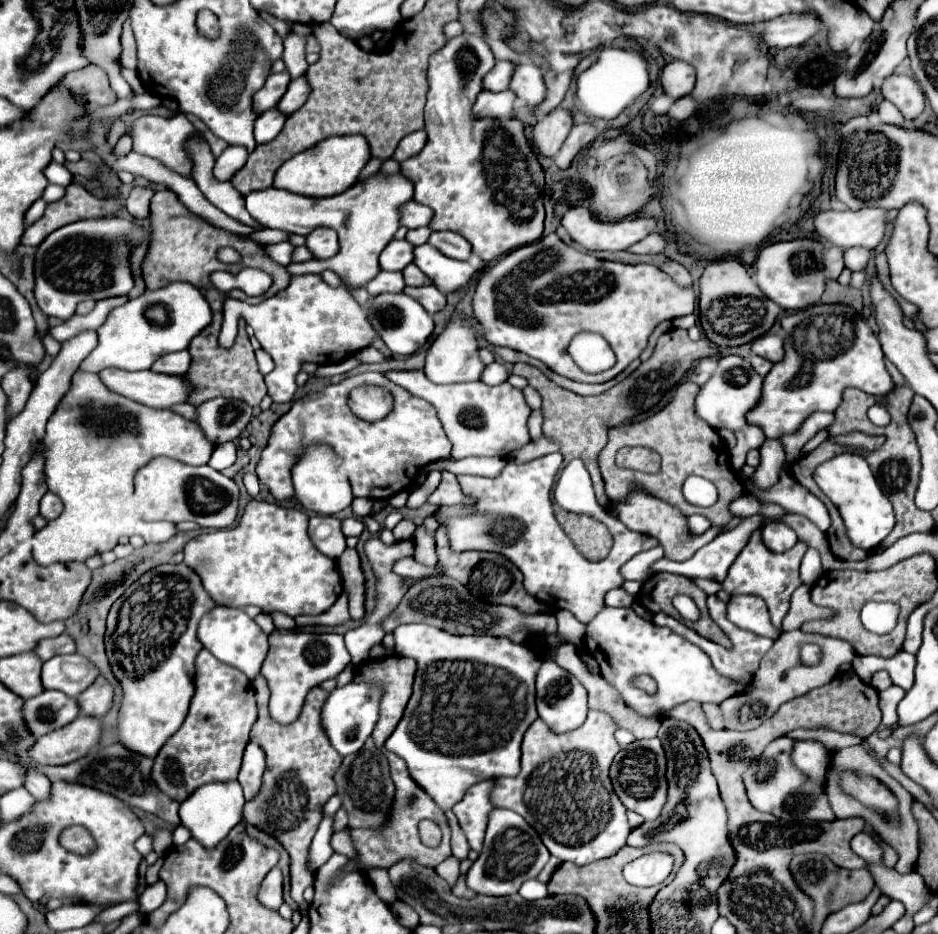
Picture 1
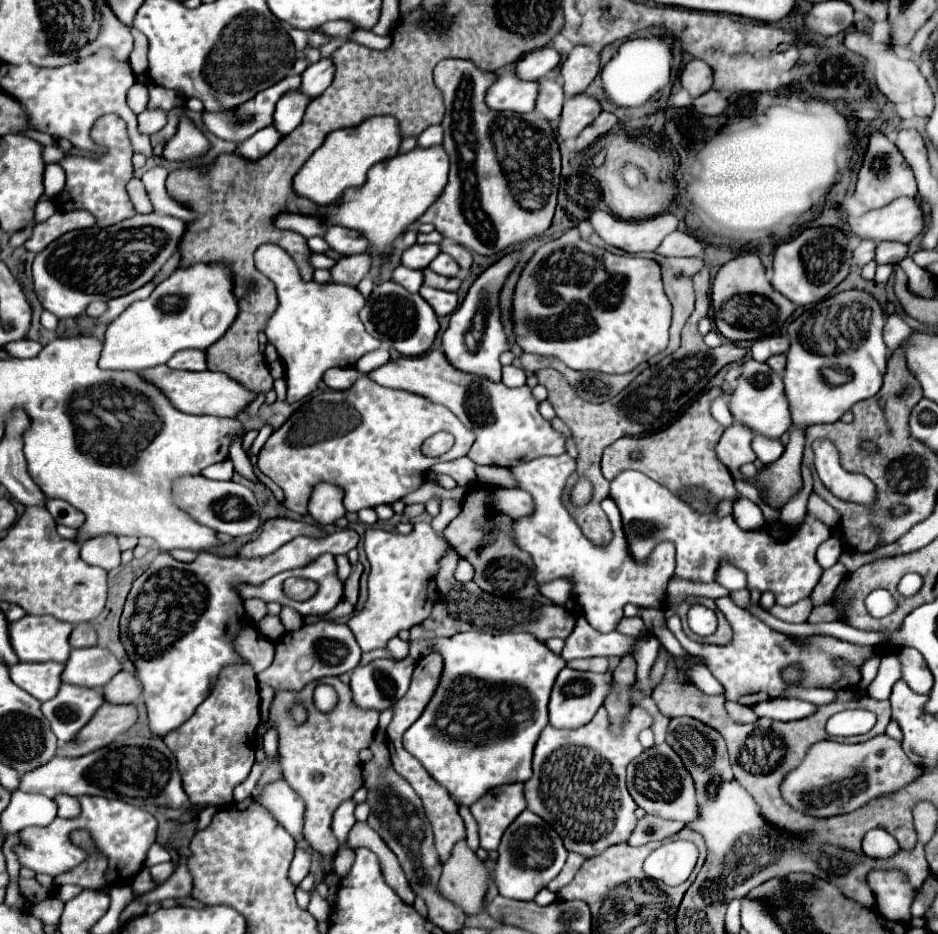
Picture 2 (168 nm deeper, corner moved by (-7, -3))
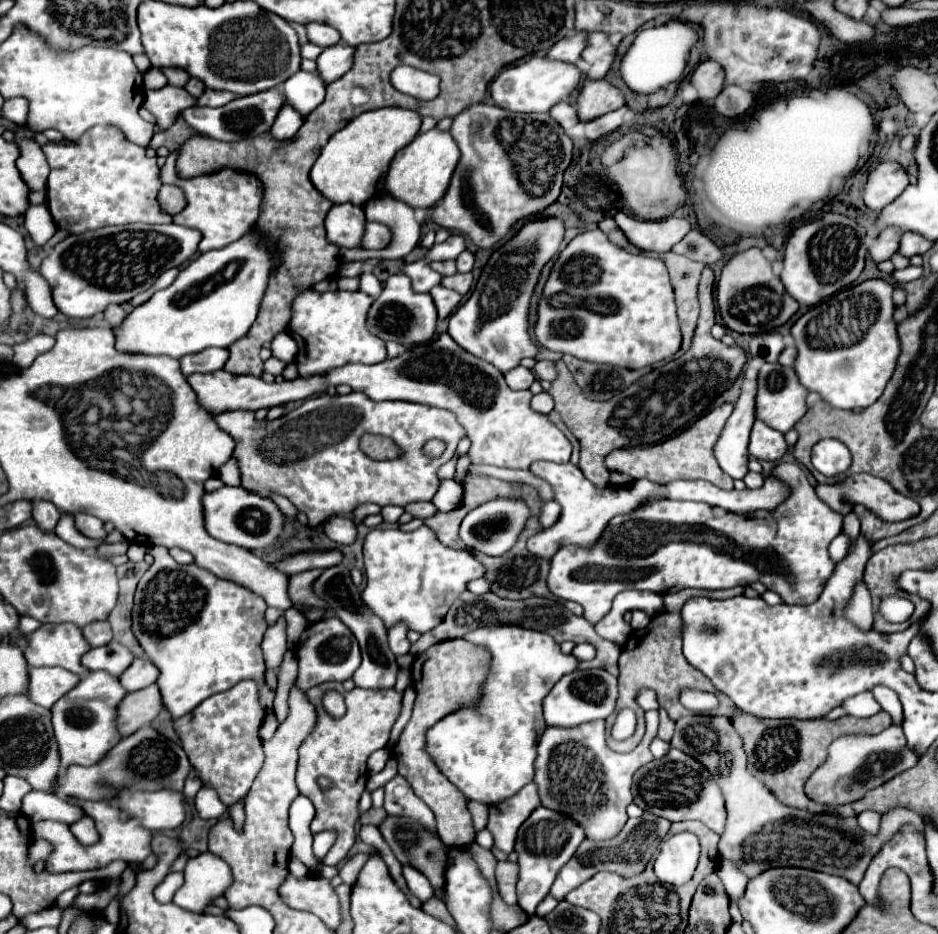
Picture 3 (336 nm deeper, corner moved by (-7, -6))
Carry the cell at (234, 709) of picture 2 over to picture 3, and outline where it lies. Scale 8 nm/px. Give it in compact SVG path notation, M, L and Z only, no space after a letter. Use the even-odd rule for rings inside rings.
M240 680L230 690L206 698L192 714L174 722L174 730L180 736L182 748L188 754L192 768L198 772L202 786L216 790L226 806L232 806L246 796L264 762L262 740L258 736L262 720L264 710L258 704L256 682Z

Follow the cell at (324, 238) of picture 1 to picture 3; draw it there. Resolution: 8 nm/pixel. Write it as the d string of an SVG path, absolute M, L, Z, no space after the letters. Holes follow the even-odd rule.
M368 222L364 236L362 236L362 248L386 248L390 242L390 230L384 224Z

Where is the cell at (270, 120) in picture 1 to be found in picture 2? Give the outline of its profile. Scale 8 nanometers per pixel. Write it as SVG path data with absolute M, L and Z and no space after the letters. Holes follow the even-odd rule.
M300 89L288 91L276 105L274 127L282 135L288 135L290 131L294 131L302 123L302 117L304 117L308 103L310 103L310 97L304 95Z

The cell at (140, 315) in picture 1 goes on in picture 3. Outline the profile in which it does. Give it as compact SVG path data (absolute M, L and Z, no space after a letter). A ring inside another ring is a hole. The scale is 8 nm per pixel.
M248 232L240 240L200 254L178 278L148 302L134 308L120 326L114 328L116 350L128 354L164 354L182 358L210 346L228 348L252 326L270 274L270 254Z

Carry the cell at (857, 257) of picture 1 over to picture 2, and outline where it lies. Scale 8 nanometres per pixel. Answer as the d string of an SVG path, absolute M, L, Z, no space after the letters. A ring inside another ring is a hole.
M880 243L876 249L876 261L878 265L882 263L900 263L900 259L904 259L908 255L908 245L906 243Z

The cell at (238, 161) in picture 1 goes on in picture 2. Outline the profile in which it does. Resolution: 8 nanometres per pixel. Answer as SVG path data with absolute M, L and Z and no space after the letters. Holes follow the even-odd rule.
M266 127L266 129L260 129L260 133L254 133L250 139L246 139L238 149L236 149L236 153L238 155L242 155L242 157L246 157L246 159L260 159L262 155L266 155L268 151L272 151L278 143L280 143L280 139L282 139L282 135L280 135L280 131L276 129L276 127Z

